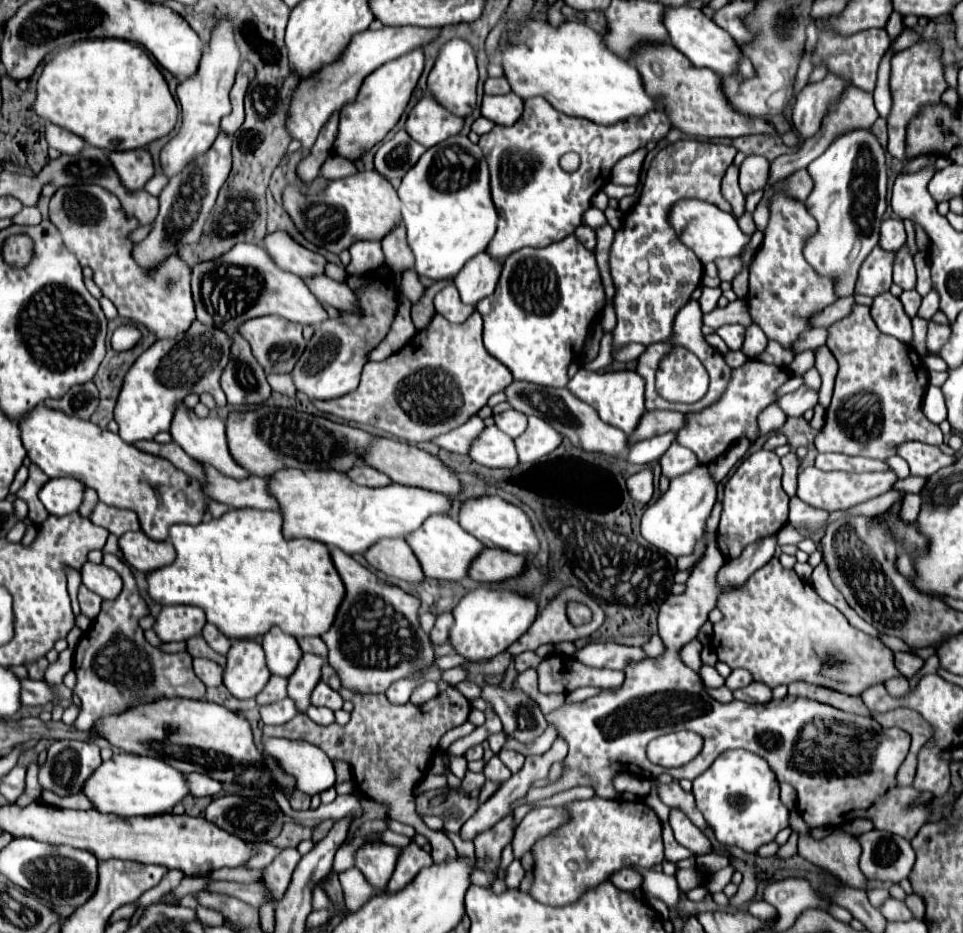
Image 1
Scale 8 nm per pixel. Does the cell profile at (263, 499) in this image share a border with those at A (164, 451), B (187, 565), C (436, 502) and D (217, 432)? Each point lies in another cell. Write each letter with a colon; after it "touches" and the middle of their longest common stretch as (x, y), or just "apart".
A: touches (203, 474)
B: touches (254, 508)
C: touches (271, 495)
D: touches (223, 473)

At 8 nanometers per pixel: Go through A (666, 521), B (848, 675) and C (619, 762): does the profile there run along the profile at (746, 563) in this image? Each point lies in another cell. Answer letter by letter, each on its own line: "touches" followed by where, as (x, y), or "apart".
A: apart
B: touches (749, 577)
C: touches (717, 579)

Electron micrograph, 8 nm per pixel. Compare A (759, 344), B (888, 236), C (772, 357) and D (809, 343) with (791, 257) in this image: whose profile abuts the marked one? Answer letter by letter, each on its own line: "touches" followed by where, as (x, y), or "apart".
A: touches (762, 329)
B: apart
C: touches (779, 342)
D: touches (799, 335)

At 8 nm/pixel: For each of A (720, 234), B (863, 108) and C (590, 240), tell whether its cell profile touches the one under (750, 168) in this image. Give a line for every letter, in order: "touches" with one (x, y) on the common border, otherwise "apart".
A: apart
B: touches (769, 174)
C: apart

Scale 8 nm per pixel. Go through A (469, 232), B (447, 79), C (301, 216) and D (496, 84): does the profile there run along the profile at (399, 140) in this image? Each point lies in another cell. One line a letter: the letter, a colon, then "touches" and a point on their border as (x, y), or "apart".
A: touches (412, 166)
B: apart
C: touches (383, 176)
D: apart

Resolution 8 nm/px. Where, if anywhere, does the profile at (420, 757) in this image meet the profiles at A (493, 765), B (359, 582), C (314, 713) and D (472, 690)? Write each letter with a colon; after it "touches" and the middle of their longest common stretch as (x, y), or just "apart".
A: apart
B: touches (360, 692)
C: touches (316, 722)
D: touches (462, 694)

